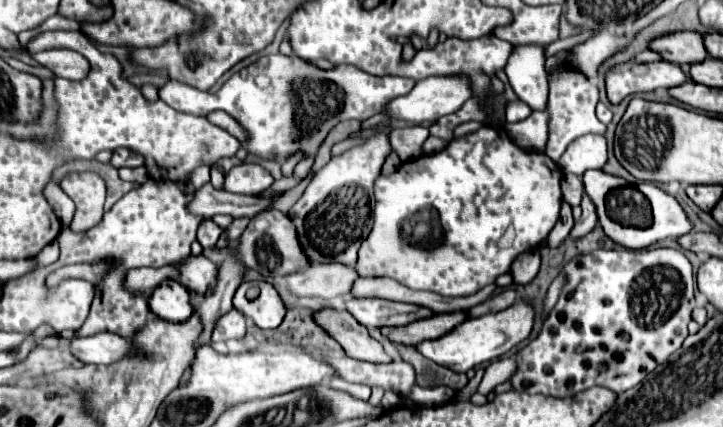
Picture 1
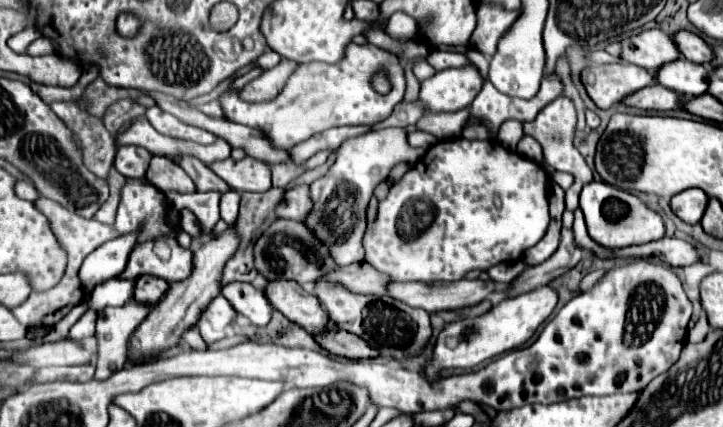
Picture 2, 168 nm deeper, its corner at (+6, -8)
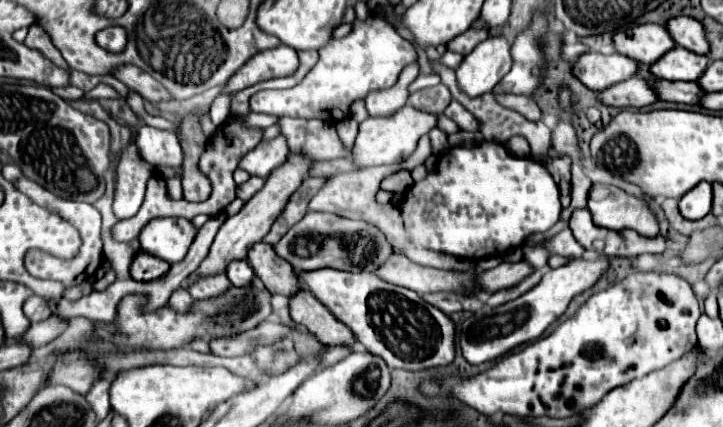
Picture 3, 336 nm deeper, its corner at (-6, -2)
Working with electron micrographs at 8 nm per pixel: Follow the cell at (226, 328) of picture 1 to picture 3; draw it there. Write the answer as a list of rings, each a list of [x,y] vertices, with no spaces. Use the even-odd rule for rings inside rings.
[[[224,274],[218,276],[208,276],[198,280],[188,292],[194,300],[208,300],[208,298],[218,298],[220,294],[226,294],[232,288],[232,282]]]

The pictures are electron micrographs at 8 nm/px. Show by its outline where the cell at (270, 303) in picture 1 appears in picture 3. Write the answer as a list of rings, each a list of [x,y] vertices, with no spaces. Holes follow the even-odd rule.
[[[246,260],[232,262],[232,264],[228,266],[226,276],[228,276],[230,282],[232,282],[234,286],[238,286],[238,288],[248,288],[248,286],[252,286],[252,284],[254,284],[254,278],[256,278],[254,270],[250,268],[250,264],[248,264]]]

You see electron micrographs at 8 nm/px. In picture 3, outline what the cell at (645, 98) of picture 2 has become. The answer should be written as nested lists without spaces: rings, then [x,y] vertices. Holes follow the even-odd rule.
[[[634,76],[634,78],[628,78],[628,82],[620,82],[608,90],[600,92],[598,98],[608,106],[642,108],[642,106],[654,104],[658,100],[658,94],[656,94],[656,86],[652,80]]]

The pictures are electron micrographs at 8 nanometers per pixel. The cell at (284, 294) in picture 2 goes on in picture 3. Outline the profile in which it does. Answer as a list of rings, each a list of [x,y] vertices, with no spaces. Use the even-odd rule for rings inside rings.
[[[258,242],[248,252],[248,260],[250,260],[250,266],[256,270],[256,276],[272,294],[284,294],[292,298],[302,290],[296,270],[292,270],[288,262],[278,258],[272,246]]]

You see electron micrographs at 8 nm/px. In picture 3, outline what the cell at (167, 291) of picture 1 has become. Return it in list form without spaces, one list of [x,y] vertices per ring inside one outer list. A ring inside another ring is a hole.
[[[140,252],[140,254],[134,258],[132,266],[130,266],[130,274],[132,274],[132,278],[138,280],[138,282],[158,280],[158,278],[162,278],[168,270],[170,270],[170,264],[168,264],[168,262],[164,262],[164,260],[160,260],[160,258],[152,258],[152,256],[144,254],[144,252]]]

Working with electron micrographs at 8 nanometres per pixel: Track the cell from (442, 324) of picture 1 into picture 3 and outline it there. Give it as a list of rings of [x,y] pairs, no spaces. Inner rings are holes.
[[[300,290],[300,294],[292,296],[290,316],[296,324],[306,326],[308,332],[324,346],[352,348],[356,344],[352,330],[334,318],[332,312],[322,302],[318,302],[314,294],[310,294],[310,290]]]

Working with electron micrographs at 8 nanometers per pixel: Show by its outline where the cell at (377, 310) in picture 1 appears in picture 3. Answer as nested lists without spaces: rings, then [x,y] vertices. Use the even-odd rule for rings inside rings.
[[[332,268],[300,272],[300,282],[356,336],[364,348],[380,356],[390,370],[428,370],[454,360],[454,322],[412,290],[388,284],[372,272],[340,272]]]

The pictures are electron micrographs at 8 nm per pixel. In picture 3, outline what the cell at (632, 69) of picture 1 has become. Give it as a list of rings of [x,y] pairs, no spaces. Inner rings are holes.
[[[588,52],[574,64],[574,76],[592,92],[604,92],[608,86],[636,76],[638,70],[640,64],[624,54],[604,56],[598,52]]]

